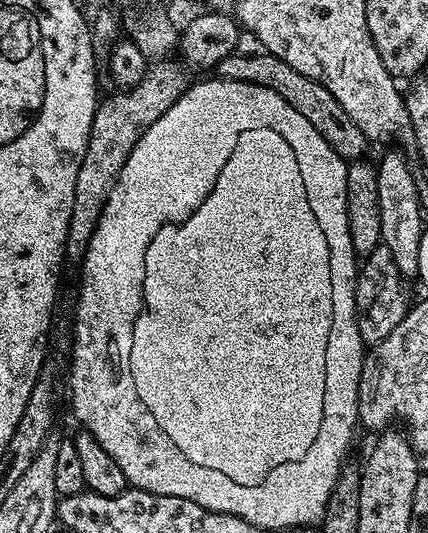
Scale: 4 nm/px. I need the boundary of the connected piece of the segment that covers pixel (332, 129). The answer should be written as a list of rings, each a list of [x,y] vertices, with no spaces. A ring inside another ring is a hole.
[[[258,50],[255,56],[235,54],[220,61],[216,72],[224,80],[243,80],[249,84],[264,86],[268,90],[276,90],[276,94],[280,94],[280,98],[284,98],[284,102],[288,102],[288,106],[292,106],[292,110],[300,113],[312,126],[312,130],[316,130],[316,134],[320,134],[320,138],[327,140],[330,147],[339,156],[350,158],[355,155],[353,152],[358,148],[360,133],[351,120],[339,114],[342,111],[340,102],[336,102],[336,98],[332,98],[332,94],[328,94],[328,90],[324,90],[324,86],[320,86],[314,80],[304,78],[304,74],[292,70],[292,66],[288,66],[280,58],[271,56],[265,50]]]

